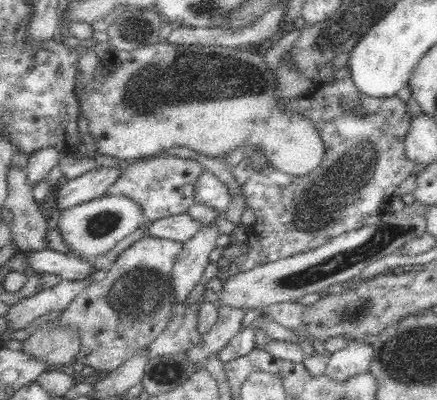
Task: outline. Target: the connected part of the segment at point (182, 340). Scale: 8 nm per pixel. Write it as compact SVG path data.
M198 304L182 312L183 314L179 310L165 331L146 346L148 359L182 353L192 345L200 343L202 334L196 330Z

